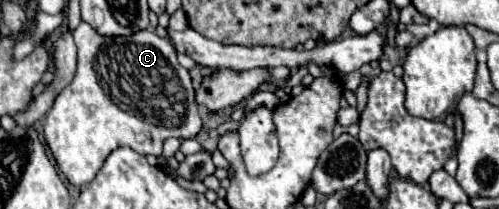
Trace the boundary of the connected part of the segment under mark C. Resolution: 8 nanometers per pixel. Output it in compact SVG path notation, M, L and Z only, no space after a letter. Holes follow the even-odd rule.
M84 21L72 35L78 47L78 71L74 81L56 97L44 121L46 143L72 185L90 183L116 147L130 147L140 155L160 157L162 143L168 137L190 139L198 135L202 121L192 79L176 61L176 49L168 39L148 29L128 37L102 37ZM144 117L160 121L154 125Z

